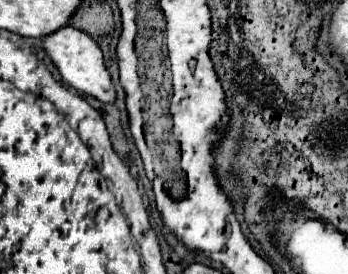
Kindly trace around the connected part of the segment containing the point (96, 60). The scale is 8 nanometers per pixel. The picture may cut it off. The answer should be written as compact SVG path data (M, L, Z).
M64 27L62 31L50 35L50 39L44 39L44 47L46 53L50 55L50 59L56 63L60 75L64 77L64 81L86 93L96 97L102 103L114 103L116 101L116 89L112 85L112 77L104 65L104 57L102 57L102 49L98 47L98 43L84 31L78 31L74 27Z

